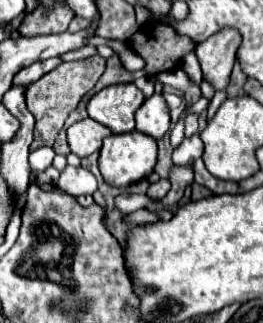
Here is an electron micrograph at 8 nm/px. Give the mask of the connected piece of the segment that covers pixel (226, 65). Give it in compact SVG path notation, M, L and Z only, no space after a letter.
M224 27L222 31L196 45L196 55L204 79L208 79L216 89L226 89L240 43L240 31L234 27Z

